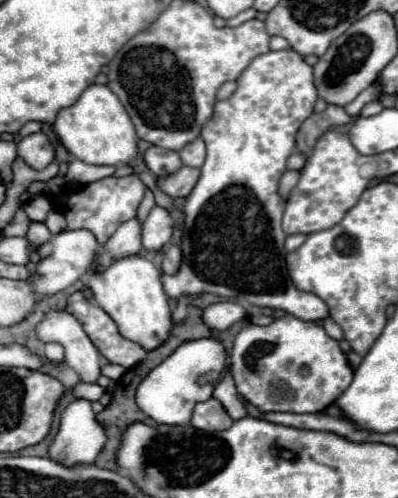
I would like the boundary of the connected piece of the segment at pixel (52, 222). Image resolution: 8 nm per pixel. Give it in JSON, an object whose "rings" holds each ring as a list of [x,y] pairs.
{"rings":[[[51,209],[51,211],[49,211],[49,215],[47,215],[47,219],[45,219],[45,225],[47,225],[47,229],[49,229],[53,235],[67,229],[65,217],[63,217],[63,213],[61,213],[59,209]]]}

